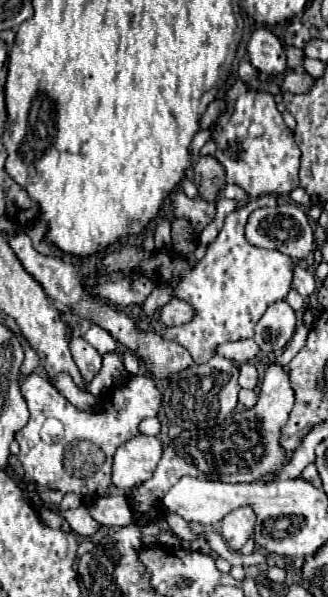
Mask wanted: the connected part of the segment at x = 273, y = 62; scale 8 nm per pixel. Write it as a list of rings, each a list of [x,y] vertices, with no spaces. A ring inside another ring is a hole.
[[[266,28],[252,32],[248,42],[248,58],[258,72],[282,74],[286,72],[286,56],[280,40]]]

